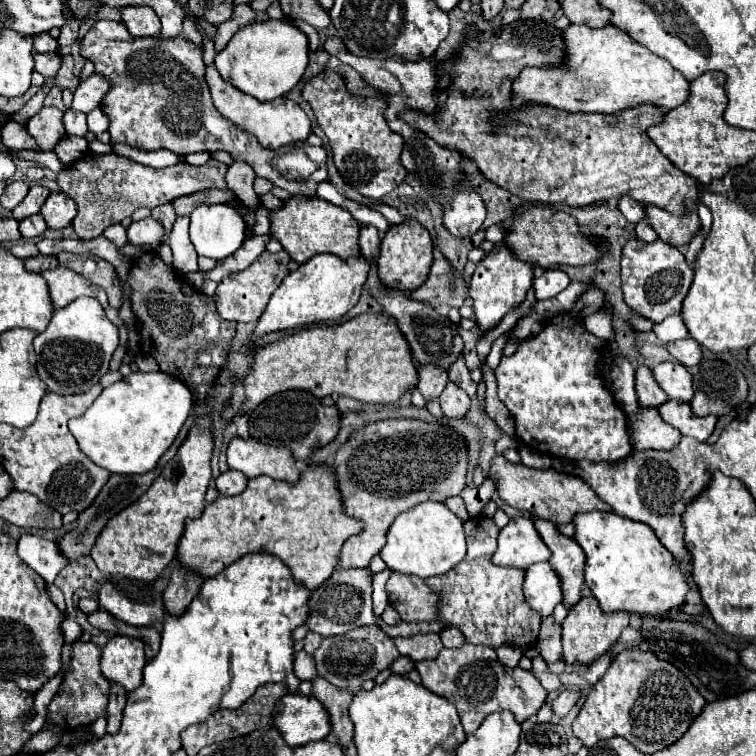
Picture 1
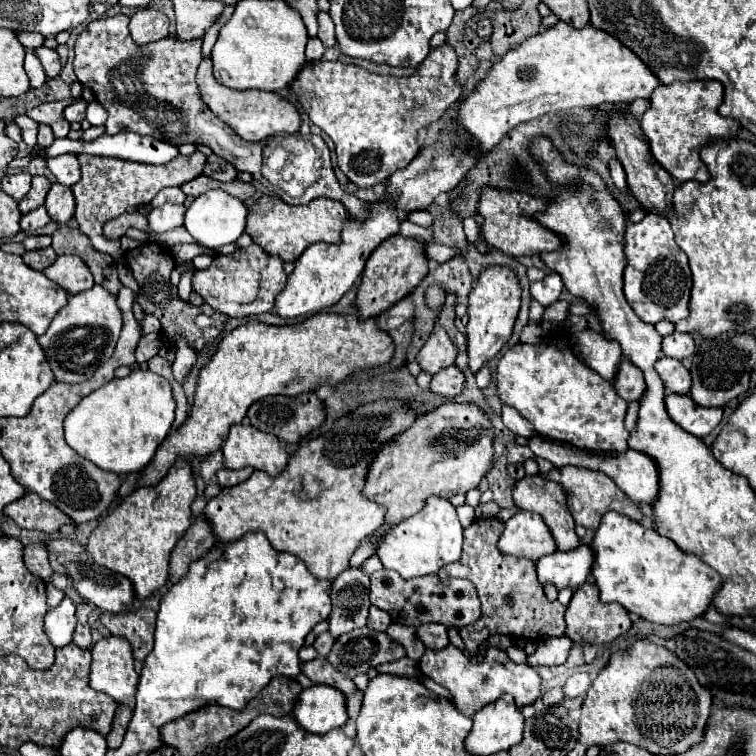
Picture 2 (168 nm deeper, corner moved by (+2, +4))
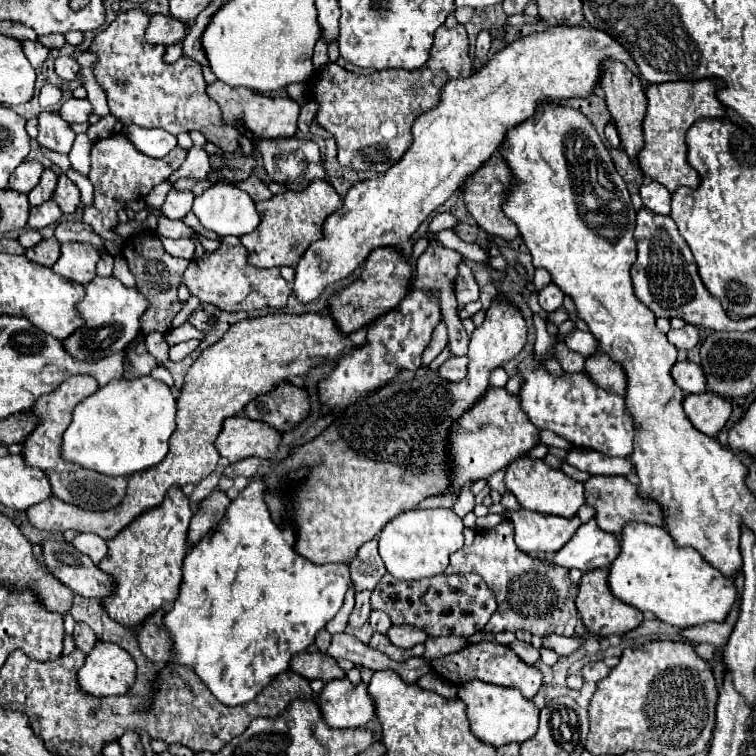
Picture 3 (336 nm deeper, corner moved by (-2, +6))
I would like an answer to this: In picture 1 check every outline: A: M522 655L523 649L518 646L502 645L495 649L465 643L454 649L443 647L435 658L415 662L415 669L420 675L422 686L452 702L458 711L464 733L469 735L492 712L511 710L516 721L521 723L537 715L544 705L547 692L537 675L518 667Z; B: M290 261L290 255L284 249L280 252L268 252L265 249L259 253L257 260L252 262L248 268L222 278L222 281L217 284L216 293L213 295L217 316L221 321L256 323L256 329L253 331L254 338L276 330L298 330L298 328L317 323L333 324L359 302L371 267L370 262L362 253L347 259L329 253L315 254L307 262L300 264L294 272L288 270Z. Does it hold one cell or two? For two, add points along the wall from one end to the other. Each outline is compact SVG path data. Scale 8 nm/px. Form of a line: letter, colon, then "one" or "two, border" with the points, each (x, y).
A: two, border (496, 649), (497, 657), (507, 667), (517, 667)
B: two, border (289, 272), (271, 294), (256, 323)

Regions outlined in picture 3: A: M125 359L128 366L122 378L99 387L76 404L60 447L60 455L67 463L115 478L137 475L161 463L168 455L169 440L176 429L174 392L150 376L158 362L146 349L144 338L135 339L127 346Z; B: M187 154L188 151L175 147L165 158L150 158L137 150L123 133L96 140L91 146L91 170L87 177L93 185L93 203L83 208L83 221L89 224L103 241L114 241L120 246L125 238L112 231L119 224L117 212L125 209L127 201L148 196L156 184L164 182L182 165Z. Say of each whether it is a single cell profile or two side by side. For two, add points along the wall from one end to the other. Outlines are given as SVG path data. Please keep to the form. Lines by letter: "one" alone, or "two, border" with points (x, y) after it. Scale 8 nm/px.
A: two, border (149, 375), (133, 379), (122, 377)
B: one

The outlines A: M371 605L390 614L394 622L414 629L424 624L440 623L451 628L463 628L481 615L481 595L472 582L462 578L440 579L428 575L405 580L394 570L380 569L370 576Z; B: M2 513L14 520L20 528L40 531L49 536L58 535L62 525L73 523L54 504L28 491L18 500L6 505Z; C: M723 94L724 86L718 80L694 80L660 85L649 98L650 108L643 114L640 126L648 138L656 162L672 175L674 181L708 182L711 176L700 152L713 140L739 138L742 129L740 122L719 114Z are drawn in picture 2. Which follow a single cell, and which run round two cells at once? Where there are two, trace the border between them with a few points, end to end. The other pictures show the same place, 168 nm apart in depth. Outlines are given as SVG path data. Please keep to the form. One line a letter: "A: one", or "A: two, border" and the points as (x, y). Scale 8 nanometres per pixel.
A: one
B: one
C: one

